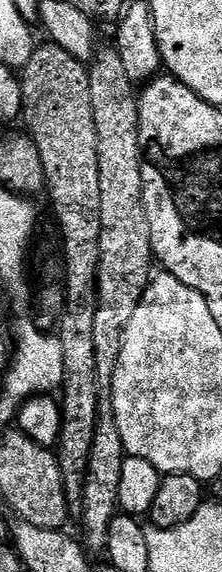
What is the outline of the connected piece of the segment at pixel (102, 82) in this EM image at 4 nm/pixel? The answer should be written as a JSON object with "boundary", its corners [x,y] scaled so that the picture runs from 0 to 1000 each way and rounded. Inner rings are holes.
{"boundary":[[[509,80],[450,82],[432,89],[396,126],[419,210],[437,222],[441,297],[455,309],[455,416],[419,556],[419,619],[446,656],[446,694],[419,787],[374,851],[365,907],[374,930],[392,935],[387,956],[414,967],[459,967],[482,955],[491,920],[541,893],[545,815],[577,799],[563,773],[545,773],[545,752],[527,752],[500,663],[527,626],[545,626],[563,577],[581,577],[581,561],[617,544],[626,523],[680,495],[689,442],[635,318],[631,196],[613,149],[568,128],[545,98]]]}

